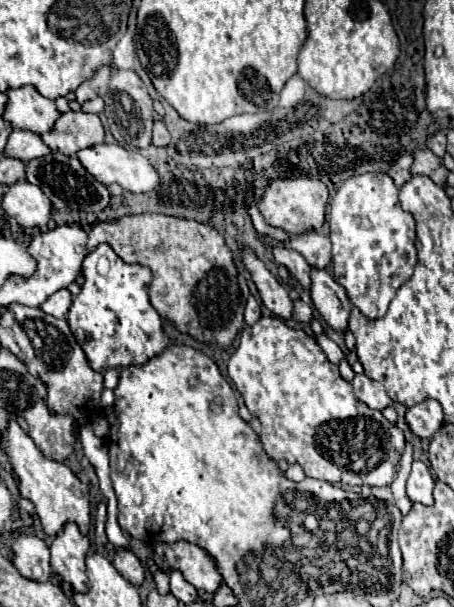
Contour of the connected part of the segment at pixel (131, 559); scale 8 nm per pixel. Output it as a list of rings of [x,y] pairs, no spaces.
[[[120,550],[120,552],[116,552],[114,566],[134,586],[140,586],[144,582],[144,578],[146,578],[146,566],[142,564],[142,560],[132,550]]]

